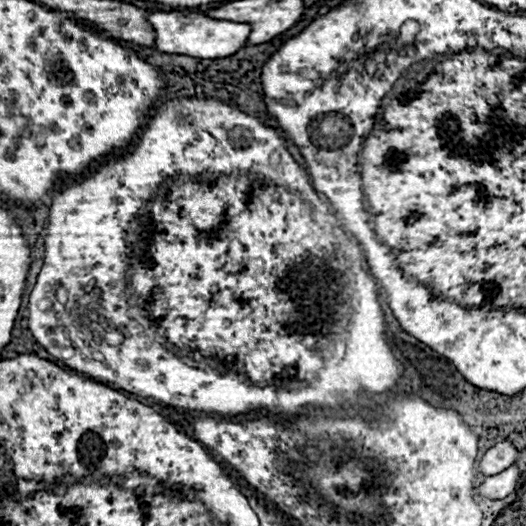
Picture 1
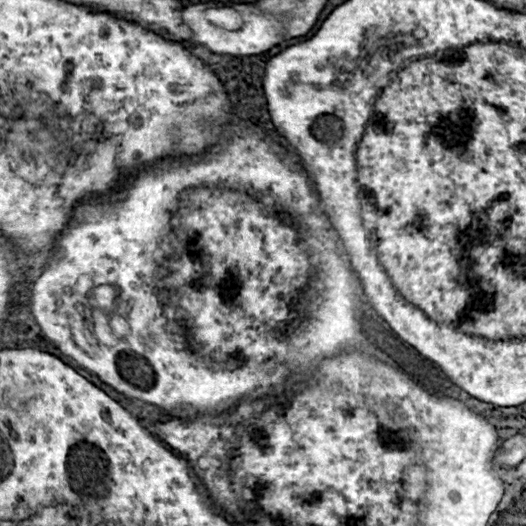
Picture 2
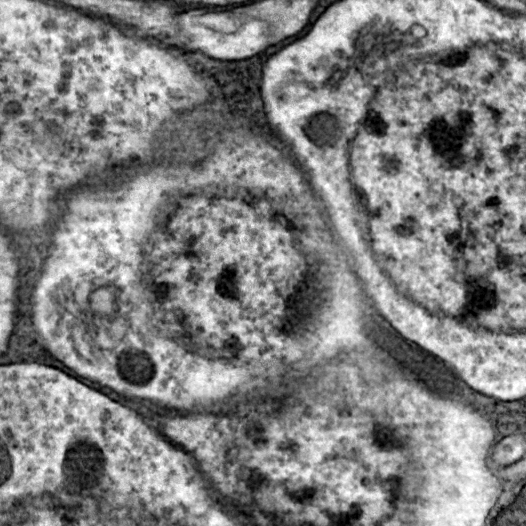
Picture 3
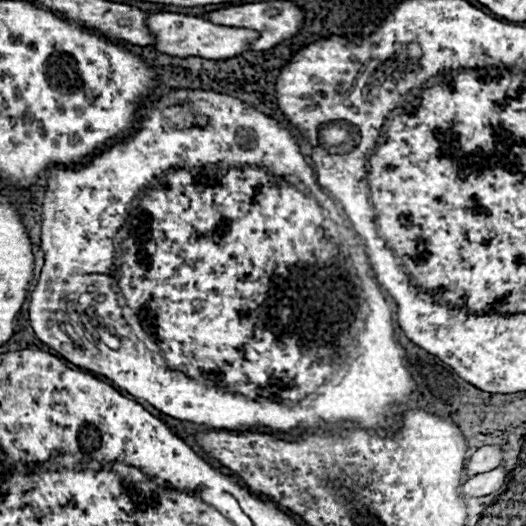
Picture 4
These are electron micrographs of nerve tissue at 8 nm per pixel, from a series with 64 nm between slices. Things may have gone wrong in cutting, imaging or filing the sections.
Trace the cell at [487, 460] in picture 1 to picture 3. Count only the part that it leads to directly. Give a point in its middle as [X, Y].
[508, 451]

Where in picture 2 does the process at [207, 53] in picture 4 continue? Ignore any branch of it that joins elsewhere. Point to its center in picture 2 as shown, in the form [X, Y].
[263, 31]

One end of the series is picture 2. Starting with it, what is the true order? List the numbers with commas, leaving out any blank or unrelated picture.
2, 3, 1, 4

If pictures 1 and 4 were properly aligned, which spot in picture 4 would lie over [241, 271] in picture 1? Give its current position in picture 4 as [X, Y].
[240, 276]

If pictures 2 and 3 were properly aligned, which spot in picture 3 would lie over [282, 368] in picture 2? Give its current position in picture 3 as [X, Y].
[279, 362]

